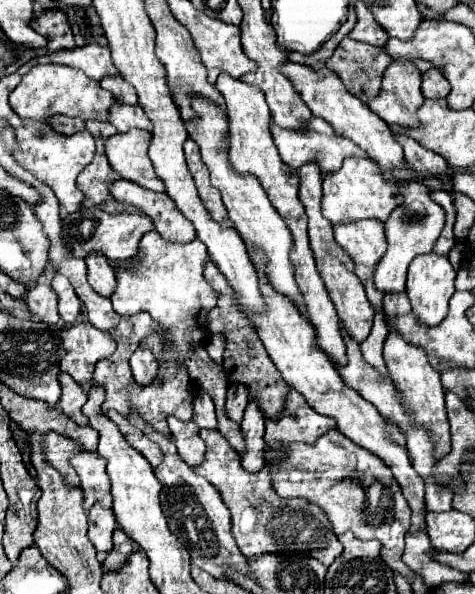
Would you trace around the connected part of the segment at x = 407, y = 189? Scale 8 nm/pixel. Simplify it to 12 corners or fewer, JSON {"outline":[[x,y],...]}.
{"outline":[[426,185],[400,187],[374,285],[406,289],[406,269],[430,253],[446,221]]}

